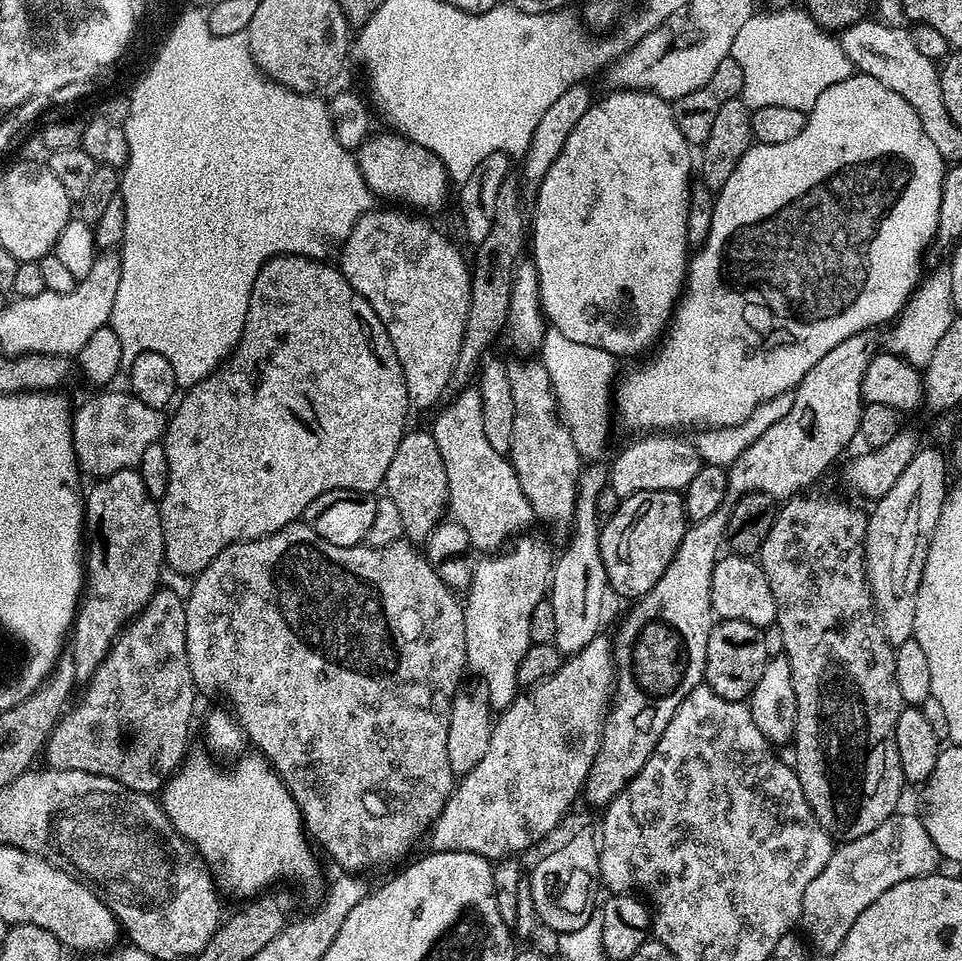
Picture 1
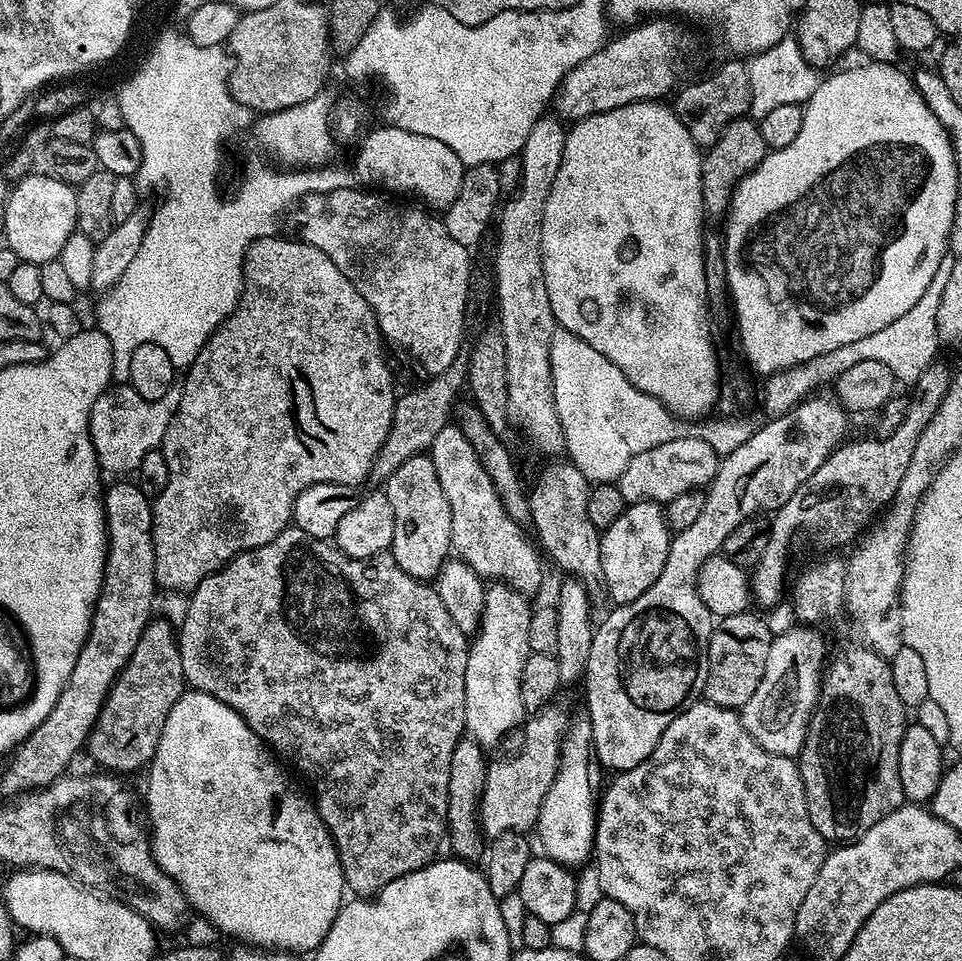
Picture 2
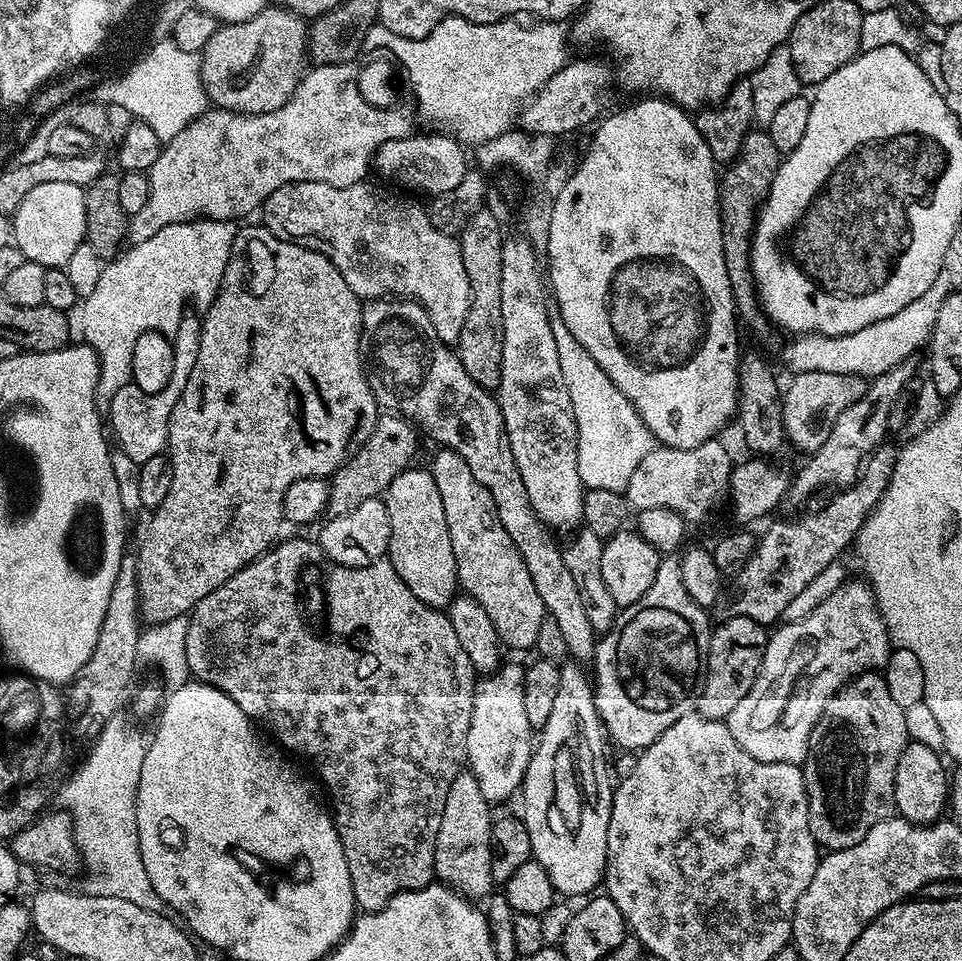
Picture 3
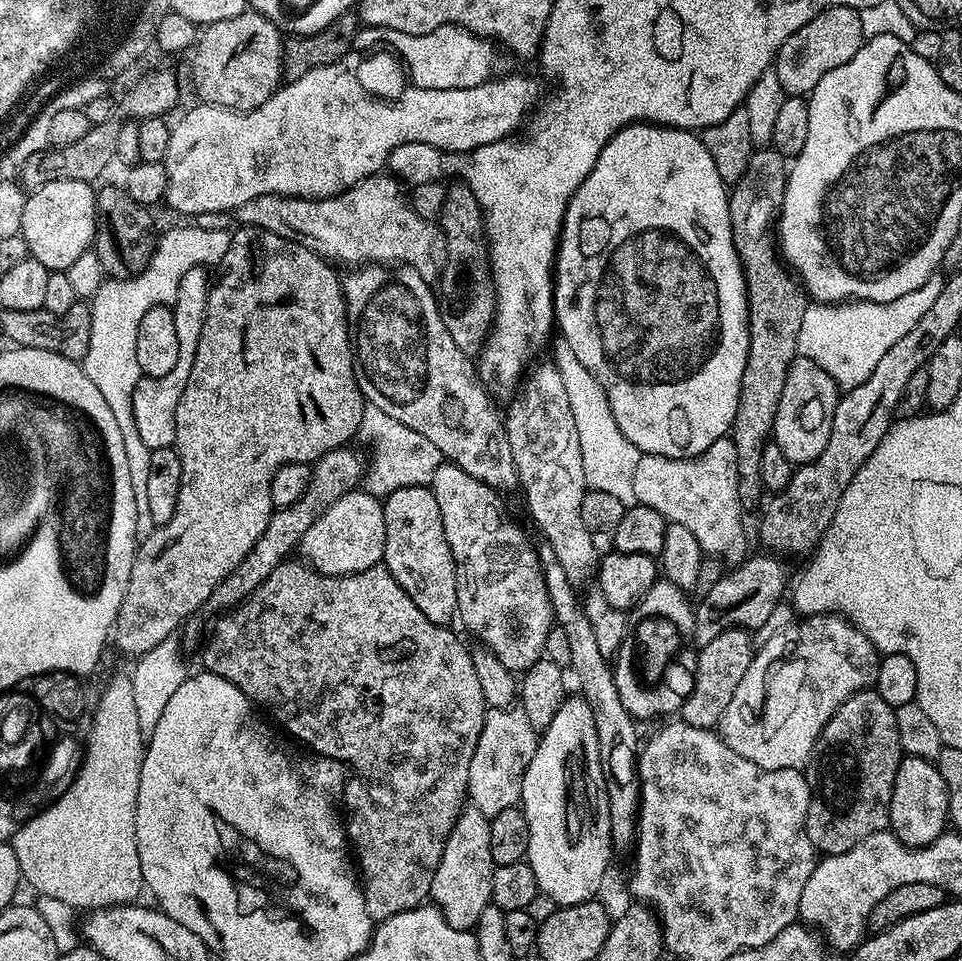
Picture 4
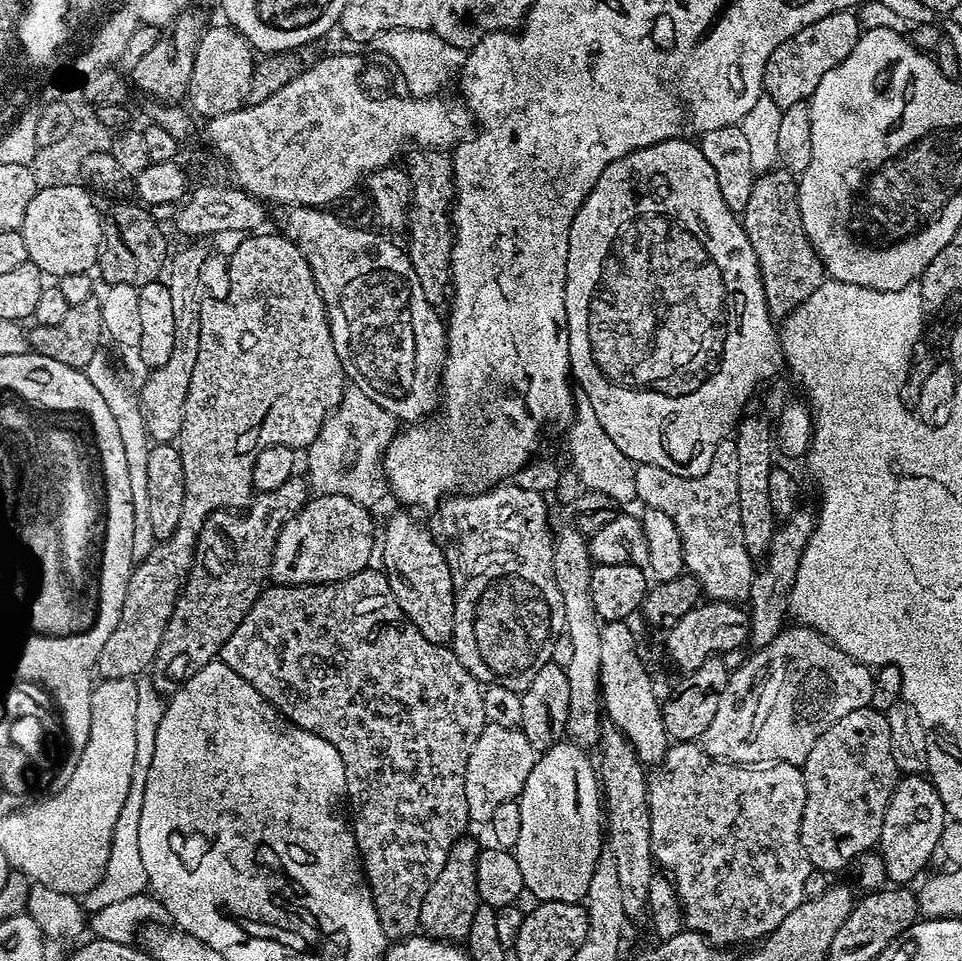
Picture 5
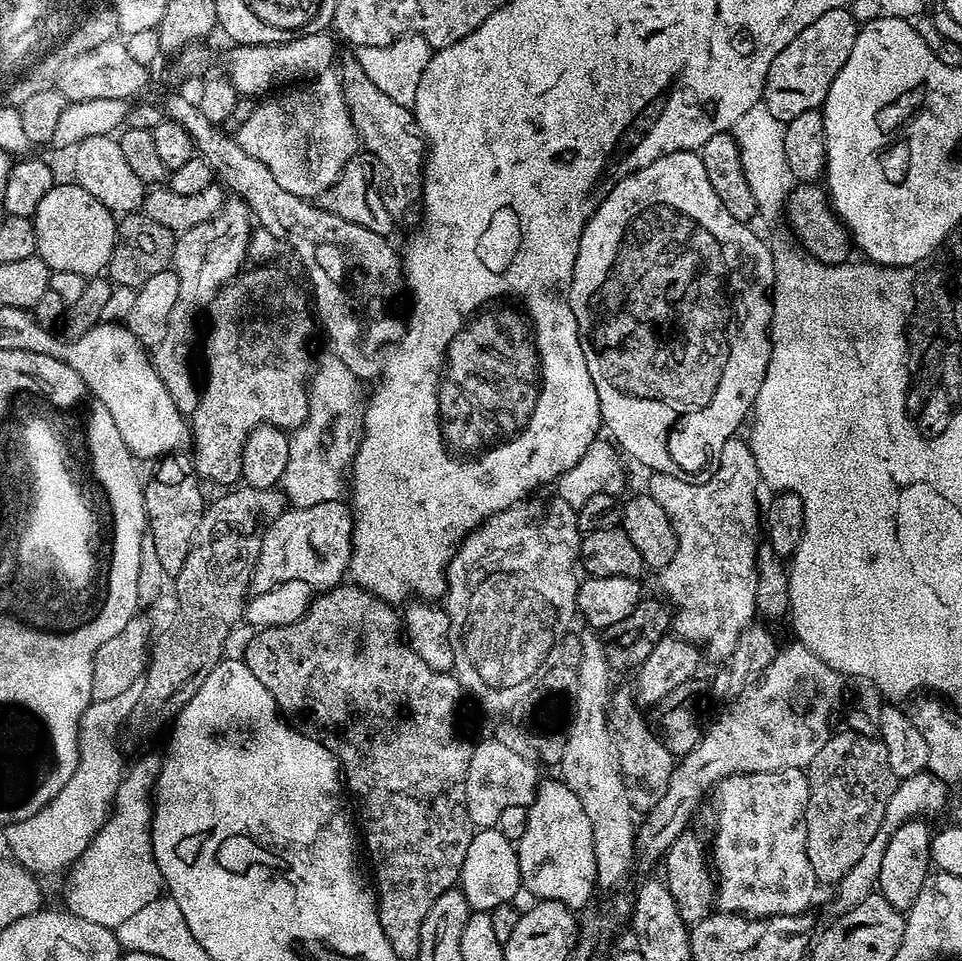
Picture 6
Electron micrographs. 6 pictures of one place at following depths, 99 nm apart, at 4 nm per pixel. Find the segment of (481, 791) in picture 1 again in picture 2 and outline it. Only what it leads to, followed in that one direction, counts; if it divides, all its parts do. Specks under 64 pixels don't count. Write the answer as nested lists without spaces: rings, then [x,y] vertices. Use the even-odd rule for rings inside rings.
[[[549,706],[525,719],[518,732],[520,741],[516,749],[509,756],[489,763],[478,817],[485,837],[507,832],[528,834],[535,829],[542,802],[560,769],[560,745],[564,743],[564,733],[570,723],[570,716],[556,707]]]

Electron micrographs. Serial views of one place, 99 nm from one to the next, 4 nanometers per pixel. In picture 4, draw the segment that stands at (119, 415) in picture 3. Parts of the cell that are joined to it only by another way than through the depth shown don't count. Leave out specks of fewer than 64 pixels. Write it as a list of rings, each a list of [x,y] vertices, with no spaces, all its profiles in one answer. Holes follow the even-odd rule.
[[[195,268],[182,274],[182,278],[178,282],[176,300],[170,306],[174,314],[174,331],[178,334],[178,362],[174,365],[174,370],[170,370],[170,374],[162,374],[162,378],[143,377],[133,392],[134,426],[138,428],[138,435],[142,438],[142,442],[150,449],[171,448],[176,443],[178,402],[182,398],[182,390],[186,390],[186,382],[190,378],[190,366],[194,366],[194,354],[198,350],[198,338],[202,338],[202,322],[206,318],[208,289],[210,287],[210,276],[208,280],[206,273],[204,268]]]

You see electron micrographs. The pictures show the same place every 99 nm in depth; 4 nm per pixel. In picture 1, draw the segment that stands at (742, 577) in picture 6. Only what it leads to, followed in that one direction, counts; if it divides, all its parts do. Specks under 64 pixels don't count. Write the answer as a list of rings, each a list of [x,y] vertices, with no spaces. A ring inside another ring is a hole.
[[[644,434],[624,448],[610,464],[608,484],[620,497],[633,496],[646,490],[670,490],[680,492],[696,477],[702,466],[699,454],[691,439],[679,440],[676,434]]]

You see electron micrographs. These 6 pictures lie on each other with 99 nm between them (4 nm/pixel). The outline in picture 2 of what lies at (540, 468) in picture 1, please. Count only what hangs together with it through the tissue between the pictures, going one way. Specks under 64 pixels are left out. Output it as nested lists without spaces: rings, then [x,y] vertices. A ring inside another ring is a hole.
[[[562,458],[557,464],[546,465],[541,470],[536,485],[533,488],[531,485],[528,492],[528,515],[543,555],[547,559],[549,556],[562,571],[568,572],[564,574],[582,581],[593,597],[603,597],[606,589],[600,549],[602,532],[594,526],[594,522],[590,522],[590,513],[586,511],[589,491],[589,480],[577,466]]]

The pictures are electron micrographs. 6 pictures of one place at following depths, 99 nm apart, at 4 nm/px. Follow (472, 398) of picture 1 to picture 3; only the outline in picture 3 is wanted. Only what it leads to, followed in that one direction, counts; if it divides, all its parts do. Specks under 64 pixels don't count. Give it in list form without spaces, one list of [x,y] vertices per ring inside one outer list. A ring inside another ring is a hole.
[[[440,448],[430,463],[434,482],[438,482],[438,494],[442,494],[442,510],[446,510],[446,526],[450,530],[450,546],[454,546],[456,579],[467,595],[477,600],[489,614],[499,643],[505,649],[535,649],[538,626],[546,615],[542,598],[534,590],[530,570],[522,562],[522,554],[510,542],[510,534],[502,530],[490,498],[490,490],[470,474],[470,466],[452,448]]]

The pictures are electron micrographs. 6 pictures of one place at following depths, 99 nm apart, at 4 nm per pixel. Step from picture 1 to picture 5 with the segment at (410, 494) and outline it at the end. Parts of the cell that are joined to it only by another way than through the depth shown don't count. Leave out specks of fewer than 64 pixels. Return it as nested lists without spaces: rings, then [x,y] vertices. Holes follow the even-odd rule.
[[[400,511],[404,512],[394,513],[384,528],[383,571],[388,574],[390,590],[398,602],[398,606],[402,606],[402,614],[406,614],[406,618],[410,618],[410,622],[414,622],[414,626],[418,626],[420,633],[424,637],[430,638],[430,642],[448,644],[454,634],[454,602],[456,601],[448,557],[445,549],[441,545],[440,548],[436,545],[435,538],[408,513],[411,511]]]

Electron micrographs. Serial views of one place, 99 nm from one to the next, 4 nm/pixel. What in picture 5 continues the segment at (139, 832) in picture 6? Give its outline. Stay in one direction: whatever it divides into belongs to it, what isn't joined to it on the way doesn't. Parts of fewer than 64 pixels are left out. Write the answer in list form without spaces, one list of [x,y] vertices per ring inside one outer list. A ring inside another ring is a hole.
[[[142,678],[137,683],[136,758],[134,758],[128,796],[122,806],[122,812],[118,815],[116,826],[113,828],[112,848],[106,872],[100,883],[82,900],[84,908],[92,914],[110,906],[110,904],[116,904],[116,902],[143,893],[148,885],[141,850],[138,846],[138,823],[141,818],[143,795],[146,790],[146,778],[149,777],[150,765],[154,758],[155,735],[158,734],[158,725],[162,722],[162,715],[165,714],[166,702],[163,695],[157,691],[149,679],[146,681],[146,678]]]

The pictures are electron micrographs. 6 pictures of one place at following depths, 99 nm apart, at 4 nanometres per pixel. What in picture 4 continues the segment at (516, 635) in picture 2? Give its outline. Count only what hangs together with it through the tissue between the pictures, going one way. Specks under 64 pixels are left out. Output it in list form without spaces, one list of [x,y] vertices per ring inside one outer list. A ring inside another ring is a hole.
[[[519,706],[493,707],[485,715],[474,758],[470,758],[467,799],[471,807],[491,818],[520,804],[522,778],[526,766],[530,766],[530,758],[534,758],[536,753],[537,739],[537,729],[530,726],[530,718],[526,718]]]

